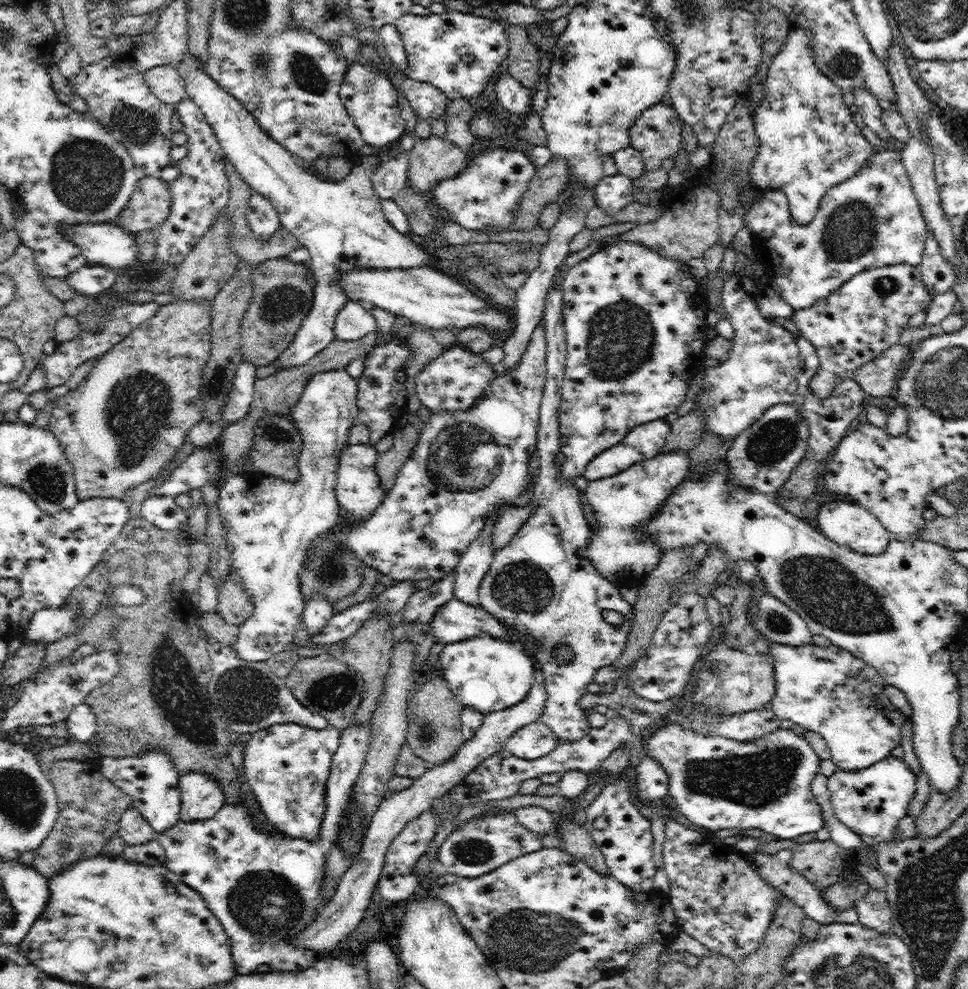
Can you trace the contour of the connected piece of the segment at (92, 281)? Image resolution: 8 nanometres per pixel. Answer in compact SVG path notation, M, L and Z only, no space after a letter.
M87 264L66 277L66 282L83 296L95 295L111 290L116 282L117 271L101 264Z

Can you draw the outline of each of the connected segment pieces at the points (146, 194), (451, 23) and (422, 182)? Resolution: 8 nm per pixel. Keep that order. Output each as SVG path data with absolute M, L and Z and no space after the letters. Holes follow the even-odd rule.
M144 176L136 183L126 208L112 222L125 231L136 233L158 230L170 214L170 185L159 177Z
M455 10L425 16L408 12L394 23L407 54L404 74L414 80L432 84L450 101L477 98L484 86L495 78L509 54L505 28L492 18ZM462 54L470 54L472 62L464 63Z
M445 136L419 138L409 153L407 186L431 191L437 182L453 177L467 166L470 156Z

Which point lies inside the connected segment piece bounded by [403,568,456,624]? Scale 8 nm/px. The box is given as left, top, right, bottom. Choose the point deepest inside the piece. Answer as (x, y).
(421, 607)

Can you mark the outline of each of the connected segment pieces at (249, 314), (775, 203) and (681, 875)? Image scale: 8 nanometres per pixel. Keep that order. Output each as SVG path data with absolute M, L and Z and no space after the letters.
M285 257L270 259L260 263L253 270L253 296L241 324L241 351L243 362L250 362L256 368L268 366L286 351L304 319L312 309L314 301L314 277L308 264L292 262Z
M900 151L874 153L852 178L828 189L811 224L792 223L789 202L782 191L760 190L761 198L749 208L743 226L751 230L757 261L772 270L768 284L794 311L810 308L859 272L894 264L919 266L922 262L928 230L901 158Z
M667 810L658 811L665 813L666 841L663 845L663 868L669 878L668 899L670 899L670 905L672 905L682 930L696 938L709 950L722 956L729 956L736 962L744 960L748 954L756 952L758 944L766 936L766 930L770 929L778 904L780 904L780 890L768 884L750 866L746 855L726 846L722 841L714 844L711 834L707 831L692 832L672 818Z

